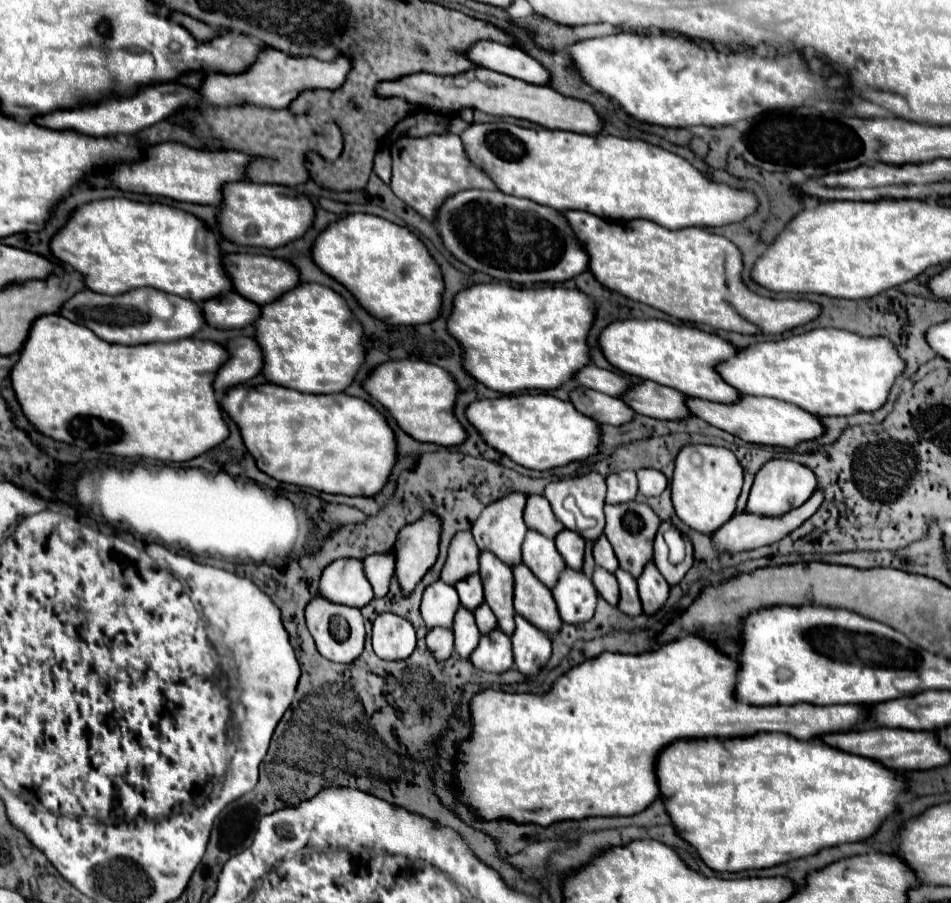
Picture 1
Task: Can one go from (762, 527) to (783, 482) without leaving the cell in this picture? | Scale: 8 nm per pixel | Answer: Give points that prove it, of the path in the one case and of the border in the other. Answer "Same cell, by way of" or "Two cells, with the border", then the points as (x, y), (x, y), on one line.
Two cells, with the border (745, 513), (754, 513), (754, 515), (764, 517), (783, 516), (784, 513), (791, 512), (792, 509), (805, 504), (818, 489)

